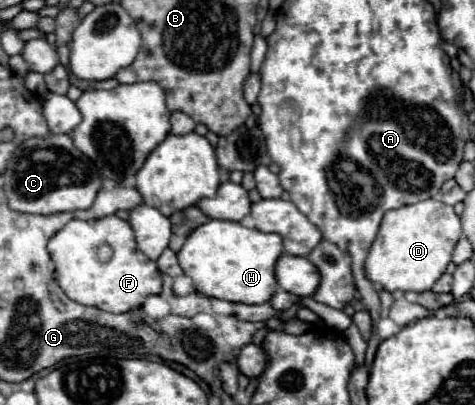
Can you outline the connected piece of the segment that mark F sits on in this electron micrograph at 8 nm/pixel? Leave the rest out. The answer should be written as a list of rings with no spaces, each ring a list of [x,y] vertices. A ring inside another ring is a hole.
[[[115,215],[97,221],[71,219],[49,239],[47,251],[55,263],[55,279],[59,287],[69,299],[81,305],[91,305],[109,313],[125,313],[141,307],[145,297],[161,293],[161,273],[157,265],[137,249],[131,225]],[[101,243],[113,247],[113,259],[109,263],[101,263],[95,257],[95,247]]]

